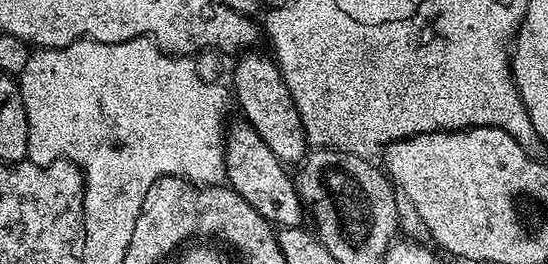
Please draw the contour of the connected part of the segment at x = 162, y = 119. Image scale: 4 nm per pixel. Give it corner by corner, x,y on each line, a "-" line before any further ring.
143,37
140,39
129,39
123,43
96,43
93,41
79,41
70,43
66,47
48,47
38,49
30,56
30,60
17,80
19,89
22,90
24,109
28,117
28,143
38,143
38,151
46,155
51,163
58,160
58,151
86,151
86,147
98,147
102,139
126,139
126,143
162,143
162,155
166,155
166,171
182,171
179,180
195,185
218,185
226,179
226,132
224,128
228,123
228,113
222,109
222,91
218,91
218,83
209,82
203,75
198,64
193,58
172,55
169,51
162,50
153,39

